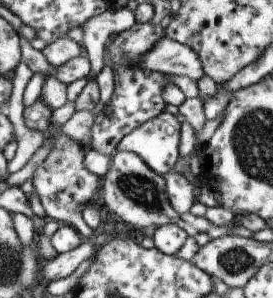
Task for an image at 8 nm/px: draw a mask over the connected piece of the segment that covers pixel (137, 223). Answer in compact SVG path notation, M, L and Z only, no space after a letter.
M115 151L110 159L108 172L100 178L100 197L101 205L104 205L109 212L116 214L126 225L132 229L154 228L162 225L176 225L181 228L188 237L195 234L204 233L210 239L216 239L226 235L234 224L226 226L215 226L208 222L204 217L197 217L188 213L177 213L168 202L165 193L165 180L153 170L150 170L146 163L130 151Z

